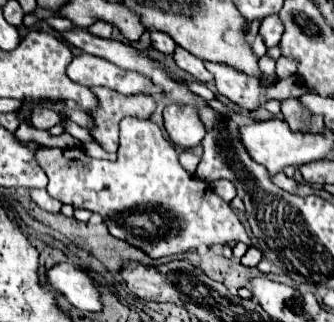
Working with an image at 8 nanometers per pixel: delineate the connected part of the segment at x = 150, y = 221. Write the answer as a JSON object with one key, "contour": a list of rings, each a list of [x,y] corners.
{"contour":[[[124,117],[120,121],[120,147],[118,147],[118,159],[114,163],[92,159],[80,147],[76,149],[44,147],[36,151],[36,159],[50,179],[46,187],[50,197],[56,197],[62,203],[68,203],[76,209],[80,207],[102,215],[110,235],[130,243],[136,249],[142,249],[152,259],[180,255],[190,249],[198,249],[200,245],[212,247],[212,245],[228,245],[232,241],[234,243],[242,241],[248,247],[252,247],[252,239],[246,233],[240,219],[236,217],[236,213],[232,211],[232,207],[212,191],[210,183],[182,169],[174,145],[168,139],[164,139],[160,127],[150,119],[142,121],[136,117]]]}

